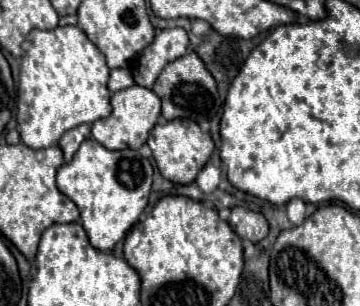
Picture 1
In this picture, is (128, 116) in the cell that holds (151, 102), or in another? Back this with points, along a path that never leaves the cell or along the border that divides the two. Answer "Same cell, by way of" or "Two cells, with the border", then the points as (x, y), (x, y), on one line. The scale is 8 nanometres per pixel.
Same cell, by way of (137, 111), (126, 113)

